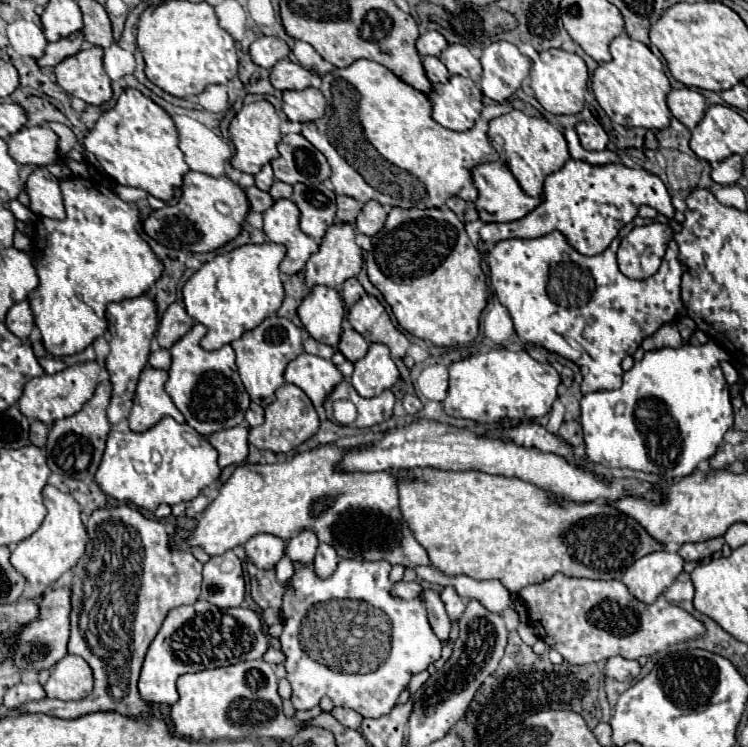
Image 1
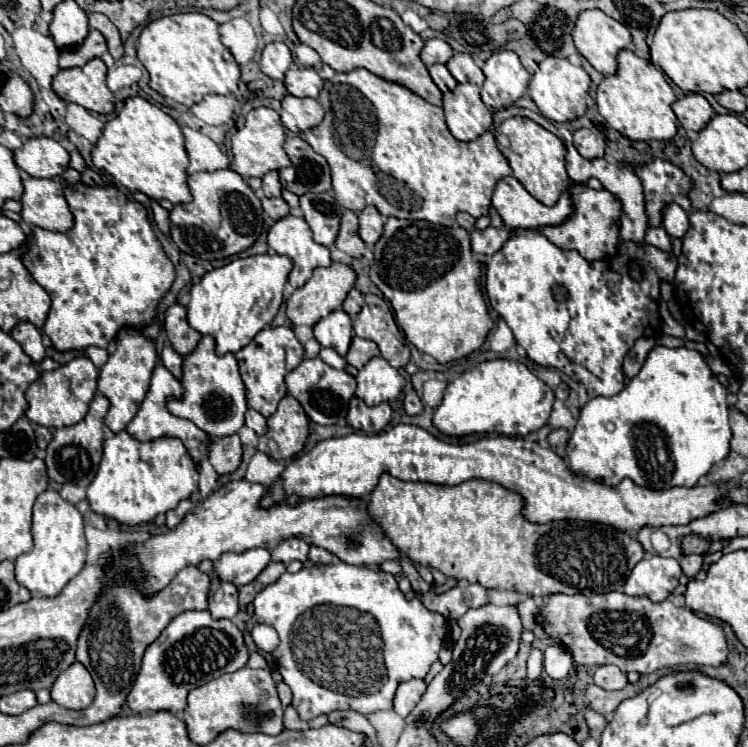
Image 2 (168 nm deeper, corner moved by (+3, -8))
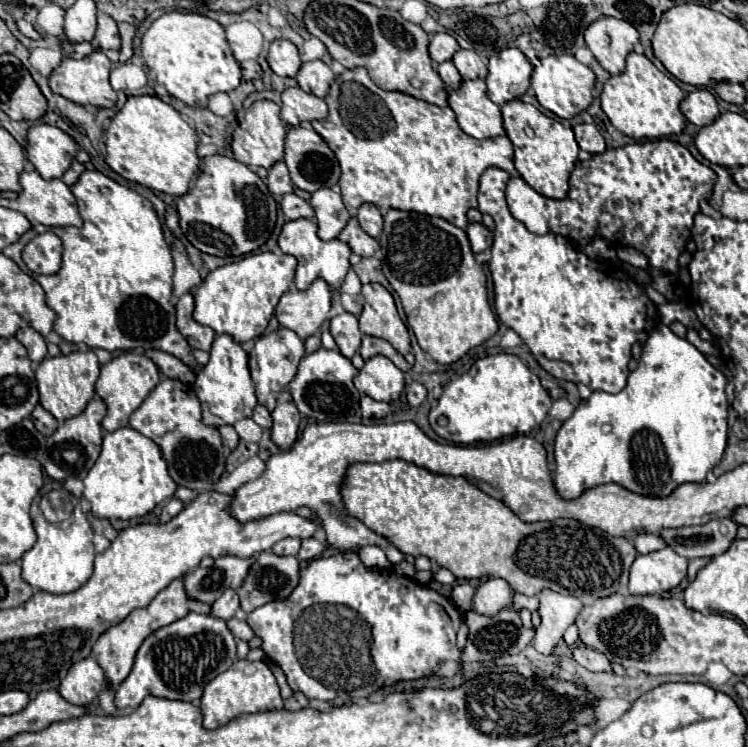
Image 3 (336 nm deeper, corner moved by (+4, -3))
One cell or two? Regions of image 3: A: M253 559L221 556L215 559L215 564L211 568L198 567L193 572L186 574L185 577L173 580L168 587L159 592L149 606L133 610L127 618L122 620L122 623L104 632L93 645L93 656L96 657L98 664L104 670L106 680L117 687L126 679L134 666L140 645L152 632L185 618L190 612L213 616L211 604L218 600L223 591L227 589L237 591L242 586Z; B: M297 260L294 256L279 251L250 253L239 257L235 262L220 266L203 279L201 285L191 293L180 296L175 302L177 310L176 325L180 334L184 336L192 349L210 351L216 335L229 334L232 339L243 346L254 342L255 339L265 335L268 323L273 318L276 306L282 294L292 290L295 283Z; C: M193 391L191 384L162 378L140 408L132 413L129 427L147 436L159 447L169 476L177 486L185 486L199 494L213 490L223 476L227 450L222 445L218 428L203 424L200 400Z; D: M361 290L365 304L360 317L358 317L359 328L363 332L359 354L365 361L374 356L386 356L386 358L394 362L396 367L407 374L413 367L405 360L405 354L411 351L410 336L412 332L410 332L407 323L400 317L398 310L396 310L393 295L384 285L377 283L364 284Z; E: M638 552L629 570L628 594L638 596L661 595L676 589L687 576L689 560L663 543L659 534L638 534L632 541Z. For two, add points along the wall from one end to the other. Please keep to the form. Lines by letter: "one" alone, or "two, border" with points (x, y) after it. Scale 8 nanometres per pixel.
A: two, border (183, 578), (182, 587), (185, 595), (188, 598), (210, 605)
B: two, border (192, 292), (194, 303), (192, 316), (199, 323), (207, 325), (216, 334)
C: one
D: two, border (363, 335), (373, 335), (386, 339), (404, 355)
E: two, border (666, 546), (656, 551), (638, 555)

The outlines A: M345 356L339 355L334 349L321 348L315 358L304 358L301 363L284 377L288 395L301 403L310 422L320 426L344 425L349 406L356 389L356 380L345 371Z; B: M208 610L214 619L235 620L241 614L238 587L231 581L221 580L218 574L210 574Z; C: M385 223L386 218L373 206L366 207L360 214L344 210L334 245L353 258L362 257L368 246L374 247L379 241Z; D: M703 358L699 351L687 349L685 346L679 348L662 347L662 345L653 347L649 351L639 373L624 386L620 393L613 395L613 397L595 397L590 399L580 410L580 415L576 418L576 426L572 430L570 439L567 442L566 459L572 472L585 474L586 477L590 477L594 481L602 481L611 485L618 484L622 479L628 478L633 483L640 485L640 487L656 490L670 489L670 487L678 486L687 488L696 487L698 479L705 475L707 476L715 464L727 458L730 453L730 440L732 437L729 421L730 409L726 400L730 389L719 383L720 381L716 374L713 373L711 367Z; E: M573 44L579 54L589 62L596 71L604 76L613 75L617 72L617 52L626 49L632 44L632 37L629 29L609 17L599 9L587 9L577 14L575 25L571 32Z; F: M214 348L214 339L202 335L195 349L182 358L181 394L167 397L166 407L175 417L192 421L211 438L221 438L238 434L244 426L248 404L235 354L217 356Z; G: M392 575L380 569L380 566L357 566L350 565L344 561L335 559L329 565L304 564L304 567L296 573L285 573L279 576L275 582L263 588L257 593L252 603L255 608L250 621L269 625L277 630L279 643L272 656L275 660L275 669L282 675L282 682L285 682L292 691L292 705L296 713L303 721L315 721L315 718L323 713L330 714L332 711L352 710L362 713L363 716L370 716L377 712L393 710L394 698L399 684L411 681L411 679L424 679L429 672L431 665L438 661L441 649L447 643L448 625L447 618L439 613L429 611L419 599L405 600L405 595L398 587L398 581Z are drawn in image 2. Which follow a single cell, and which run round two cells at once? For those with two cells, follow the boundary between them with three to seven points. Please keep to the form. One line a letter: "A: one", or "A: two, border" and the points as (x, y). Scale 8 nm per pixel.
A: two, border (318, 355), (324, 362), (337, 369), (344, 370)
B: one
C: two, border (358, 214), (357, 233), (367, 246)
D: one
E: one
F: one
G: one

